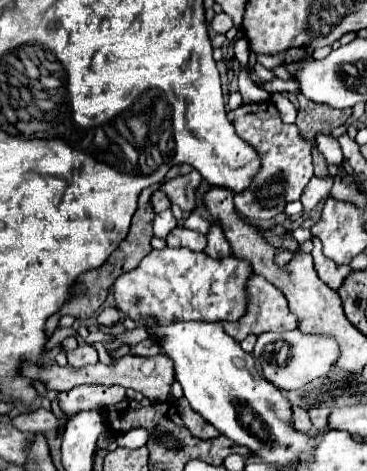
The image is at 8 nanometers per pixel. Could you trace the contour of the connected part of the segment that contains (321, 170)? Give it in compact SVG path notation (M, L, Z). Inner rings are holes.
M314 147L312 151L312 157L314 157L314 175L316 177L328 177L328 169L326 169L326 159L322 157L322 153Z

